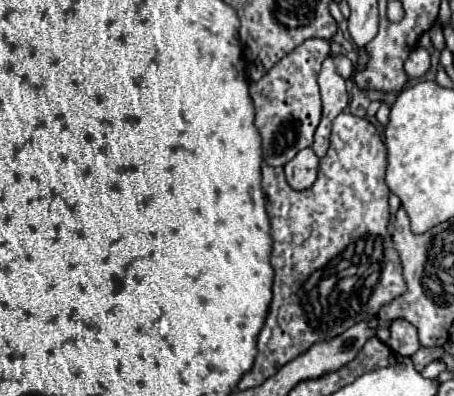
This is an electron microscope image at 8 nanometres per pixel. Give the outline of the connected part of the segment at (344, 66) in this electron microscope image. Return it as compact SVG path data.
M337 54L333 60L335 60L335 66L337 66L337 72L339 72L343 78L351 78L351 74L353 74L353 64L351 64L351 60L349 60L347 56L343 56L343 54Z

